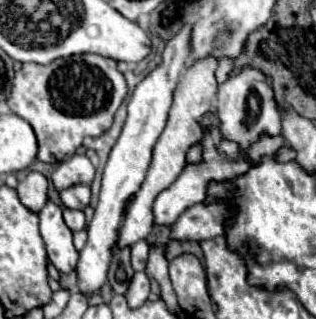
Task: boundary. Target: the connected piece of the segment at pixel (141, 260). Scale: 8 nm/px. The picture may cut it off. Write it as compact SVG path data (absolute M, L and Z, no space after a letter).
M140 240L132 246L132 268L134 268L134 272L142 272L146 268L148 252L150 252L150 248L144 240Z

